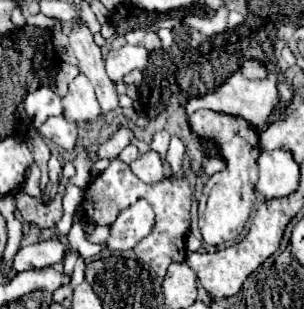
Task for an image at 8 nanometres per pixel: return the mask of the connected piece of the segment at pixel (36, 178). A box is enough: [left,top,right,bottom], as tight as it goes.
[24,164,48,204]

